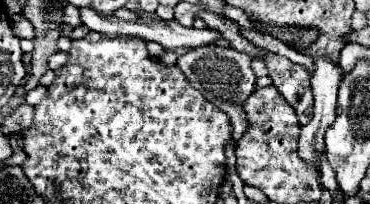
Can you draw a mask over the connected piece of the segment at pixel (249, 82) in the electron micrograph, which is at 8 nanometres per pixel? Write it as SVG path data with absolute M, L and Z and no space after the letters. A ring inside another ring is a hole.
M200 46L200 48L194 48L192 52L186 52L176 62L180 66L180 70L184 72L184 76L188 76L190 84L196 90L200 90L212 104L216 104L220 110L224 110L230 116L236 142L250 128L246 112L244 112L244 102L256 88L256 76L250 68L252 60L254 60L252 54L240 52L232 46L228 46L228 48L226 46Z

